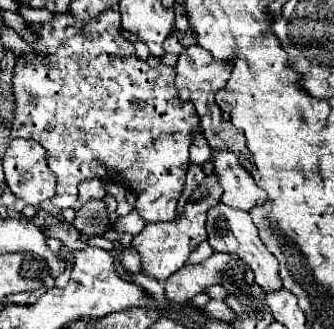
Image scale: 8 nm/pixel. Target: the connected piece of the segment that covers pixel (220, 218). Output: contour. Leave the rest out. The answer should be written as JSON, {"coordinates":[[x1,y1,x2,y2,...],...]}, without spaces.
{"coordinates":[[220,202,214,208,210,208,210,212,206,214,206,232,208,232,208,244,218,252,228,252,228,254,242,258,254,270,256,284,260,284,264,290,282,288,282,282,278,276,278,262,268,252,268,248,262,244,258,230,256,230,252,218,248,216,248,212,244,212,240,208,230,208]]}

